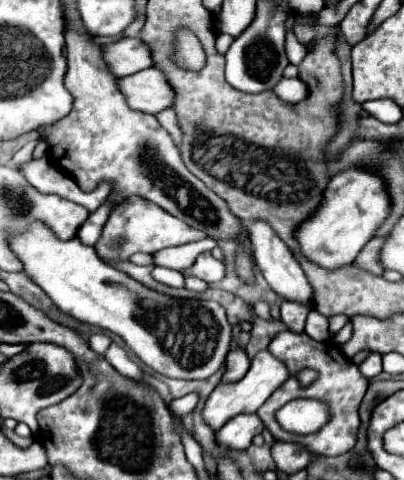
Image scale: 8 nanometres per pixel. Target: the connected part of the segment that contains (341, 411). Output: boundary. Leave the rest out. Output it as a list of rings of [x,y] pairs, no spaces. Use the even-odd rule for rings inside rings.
[[[282,331],[278,333],[268,351],[280,359],[286,367],[288,367],[288,373],[290,377],[282,383],[282,387],[278,387],[268,399],[266,403],[258,409],[258,417],[264,421],[264,425],[270,429],[270,433],[274,433],[274,439],[286,439],[286,441],[296,441],[296,443],[306,443],[306,447],[310,447],[310,451],[314,451],[316,455],[325,457],[334,457],[342,455],[342,453],[348,453],[354,443],[356,443],[356,433],[358,433],[358,425],[360,425],[360,417],[358,417],[358,407],[360,407],[360,401],[366,393],[366,387],[368,387],[368,379],[362,377],[362,373],[358,371],[358,367],[346,359],[342,355],[342,349],[338,345],[334,345],[332,341],[326,341],[326,343],[318,343],[314,339],[310,339],[306,333],[292,333],[292,331]],[[302,369],[314,369],[318,373],[316,381],[308,387],[300,385],[298,381],[298,373]],[[296,397],[316,397],[320,401],[324,401],[330,409],[330,419],[328,423],[316,431],[316,433],[310,433],[310,435],[296,435],[296,433],[288,433],[284,431],[278,421],[276,421],[276,411],[286,405],[290,399],[296,399]]]

